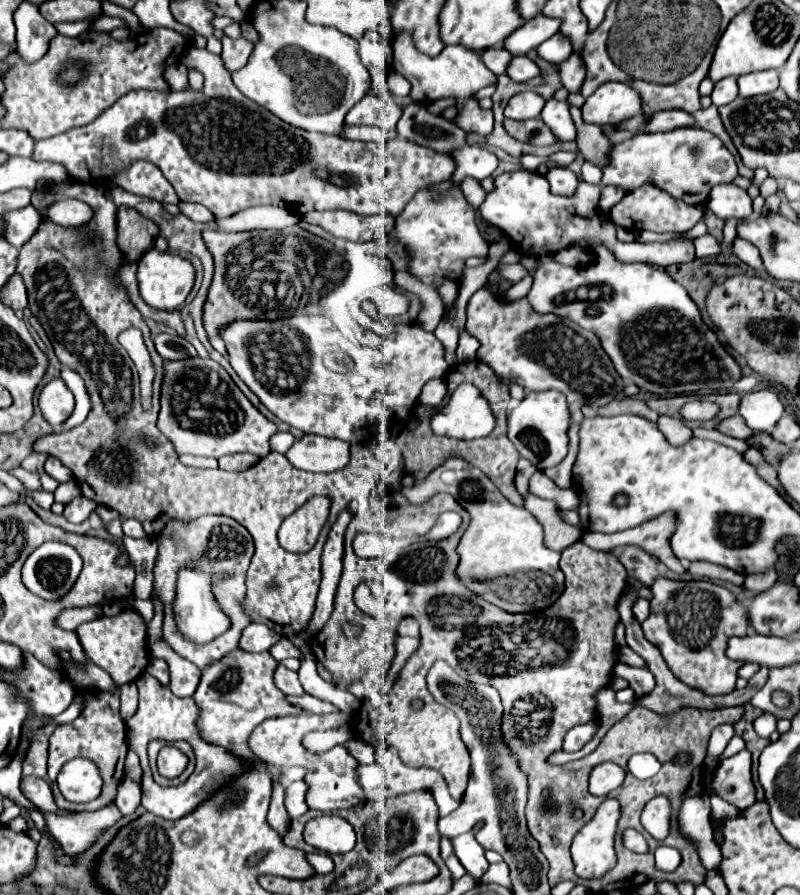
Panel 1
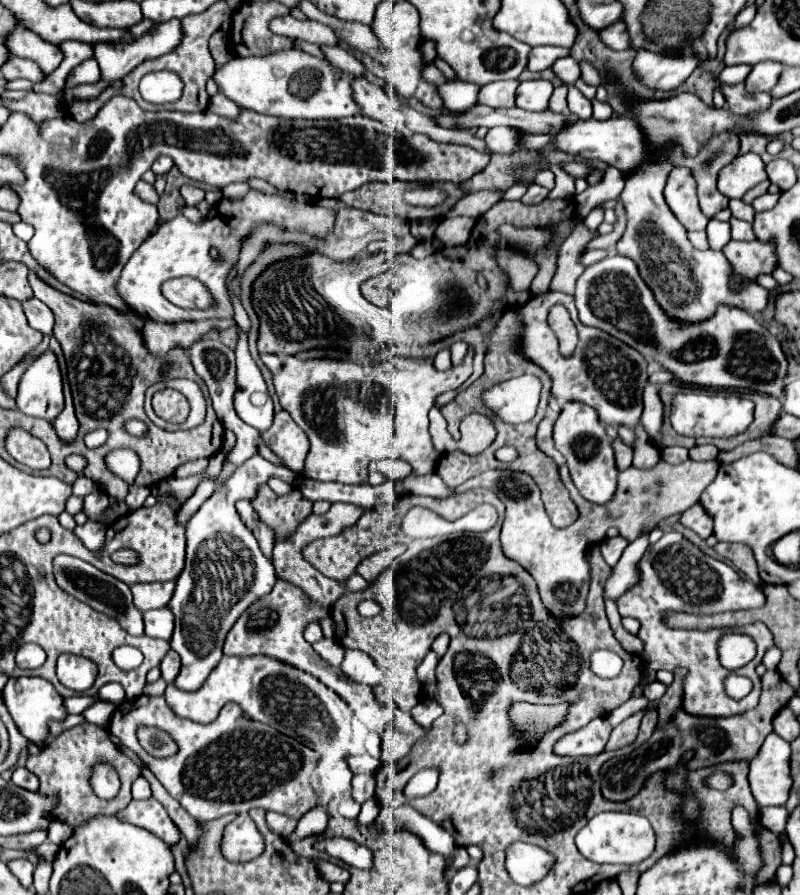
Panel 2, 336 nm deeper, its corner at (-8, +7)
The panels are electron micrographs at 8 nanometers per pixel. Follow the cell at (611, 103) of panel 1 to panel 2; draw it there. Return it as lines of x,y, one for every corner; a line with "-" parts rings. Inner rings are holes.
640,50
634,58
632,70
642,86
650,90
672,92
694,72
698,64
700,62
694,56
672,58
672,56

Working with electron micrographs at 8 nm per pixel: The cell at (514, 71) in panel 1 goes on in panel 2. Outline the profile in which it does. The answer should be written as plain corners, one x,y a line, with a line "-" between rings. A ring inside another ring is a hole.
564,56
564,58
558,58
552,66
552,72
564,82
564,84
574,84
578,78
580,78
580,66
574,58
570,56

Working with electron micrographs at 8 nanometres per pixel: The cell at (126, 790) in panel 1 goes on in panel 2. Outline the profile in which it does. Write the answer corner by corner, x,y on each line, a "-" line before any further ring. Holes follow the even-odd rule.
154,798
130,802
130,808
118,812
118,818
124,822
130,822
134,826
140,826
144,830
150,830
152,834
162,838
168,846
178,842
176,824
170,820
164,806

